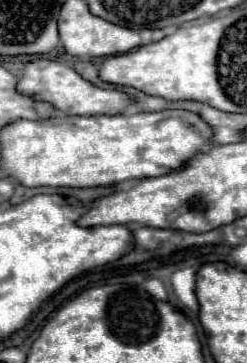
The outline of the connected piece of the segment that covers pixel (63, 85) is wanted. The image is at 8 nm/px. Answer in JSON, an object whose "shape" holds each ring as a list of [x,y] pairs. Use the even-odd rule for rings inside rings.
{"shape":[[[34,60],[24,66],[24,70],[18,74],[16,90],[22,96],[30,96],[38,102],[48,102],[54,106],[56,112],[64,116],[96,116],[96,114],[118,114],[130,104],[130,98],[112,88],[98,88],[84,78],[80,78],[70,66],[52,62],[52,60]]]}

